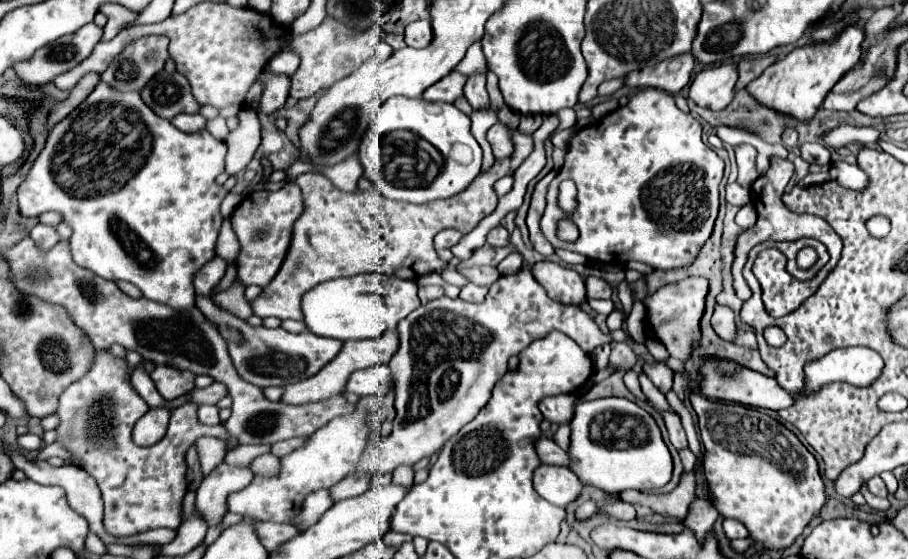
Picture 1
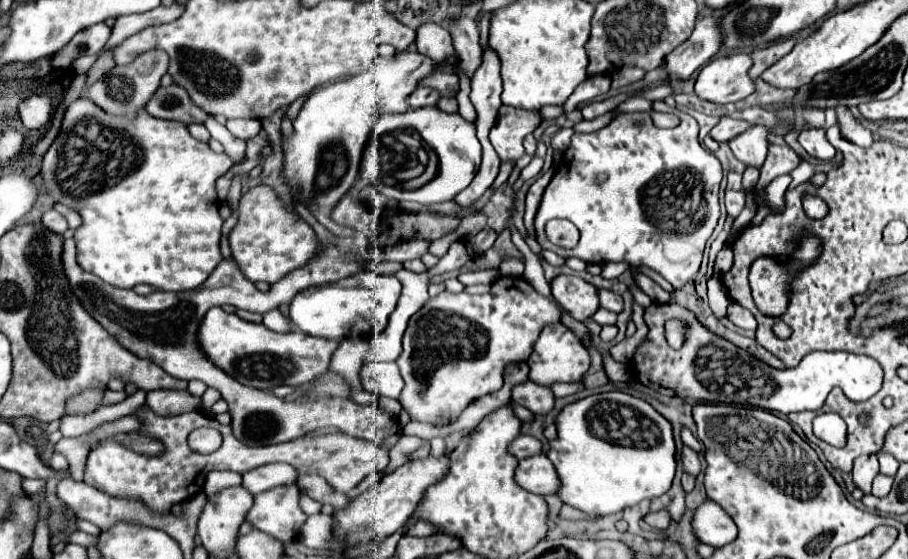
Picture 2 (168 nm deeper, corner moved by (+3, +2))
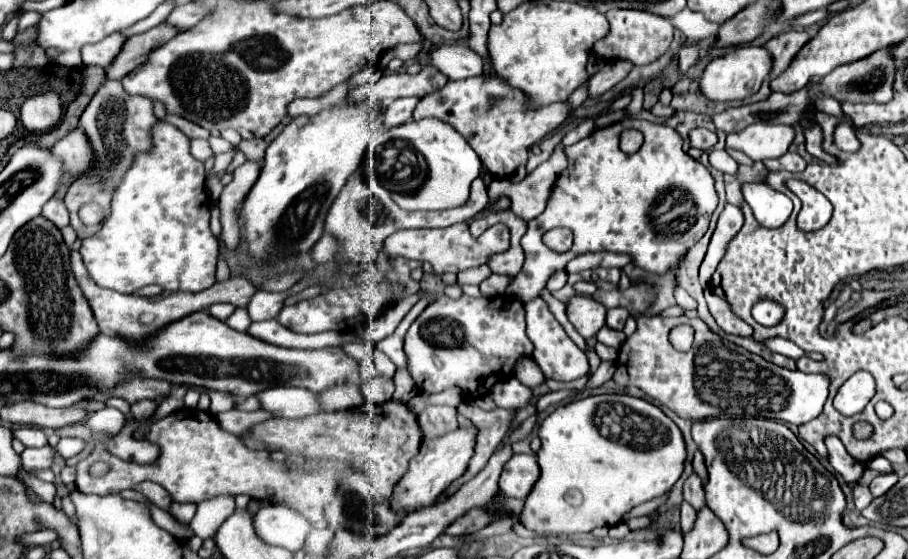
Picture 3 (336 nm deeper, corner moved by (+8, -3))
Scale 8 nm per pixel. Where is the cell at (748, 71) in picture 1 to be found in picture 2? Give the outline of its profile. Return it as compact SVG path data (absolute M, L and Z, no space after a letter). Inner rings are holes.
M783 39L783 41L775 41L771 43L769 47L761 47L761 49L755 49L751 53L751 59L753 59L753 67L749 69L749 77L757 83L759 75L771 67L773 63L777 63L781 57L785 57L795 45L795 39Z

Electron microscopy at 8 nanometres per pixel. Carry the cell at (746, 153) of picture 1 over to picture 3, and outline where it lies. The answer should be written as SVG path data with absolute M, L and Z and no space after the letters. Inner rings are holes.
M752 124L740 134L728 134L726 148L736 148L746 152L753 161L766 158L780 158L788 152L796 132L794 126L786 124Z

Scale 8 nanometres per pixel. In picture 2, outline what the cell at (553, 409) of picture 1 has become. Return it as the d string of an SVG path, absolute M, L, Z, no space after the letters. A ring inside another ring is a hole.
M531 381L515 385L511 399L515 403L521 403L529 411L533 411L535 415L547 415L555 407L553 391L549 387L541 387L541 385L531 383Z

